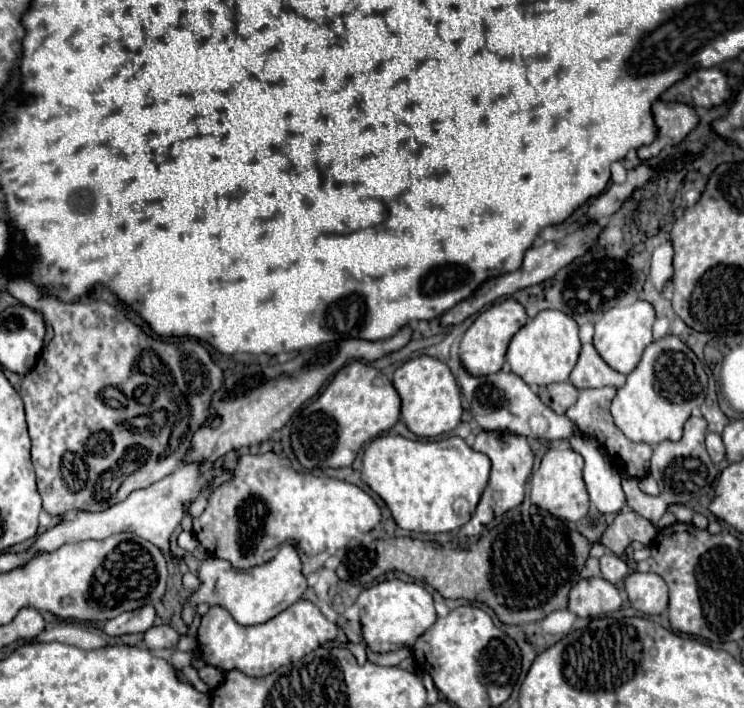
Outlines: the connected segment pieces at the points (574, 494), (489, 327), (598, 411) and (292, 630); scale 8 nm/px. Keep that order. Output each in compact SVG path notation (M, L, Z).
M549 449L541 459L539 469L529 481L531 503L551 515L567 521L579 521L589 511L589 495L583 481L583 457L571 449Z
M505 299L501 303L491 305L489 309L481 311L479 317L465 331L465 335L461 339L461 345L459 345L459 361L465 367L465 371L473 377L497 373L505 365L505 351L507 351L507 345L509 345L511 337L525 323L527 323L525 309L515 299Z
M599 387L599 389L583 389L579 393L579 399L573 407L567 409L567 417L577 425L577 429L587 435L587 437L593 437L599 441L599 445L605 449L605 453L609 455L611 463L615 465L615 469L627 477L645 477L649 473L649 459L651 459L651 445L647 443L633 443L629 441L621 429L617 429L617 425L613 423L613 417L609 413L609 405L615 397L617 389L615 387Z
M297 601L277 617L269 619L267 623L245 627L239 625L231 613L223 607L209 607L209 611L201 617L199 627L199 649L201 659L207 665L213 665L221 671L237 669L249 677L265 677L277 671L279 667L299 661L301 657L309 655L317 647L337 637L339 627L319 611L317 605L311 601Z

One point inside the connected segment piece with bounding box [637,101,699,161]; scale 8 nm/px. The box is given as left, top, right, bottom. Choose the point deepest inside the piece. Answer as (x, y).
(673, 121)

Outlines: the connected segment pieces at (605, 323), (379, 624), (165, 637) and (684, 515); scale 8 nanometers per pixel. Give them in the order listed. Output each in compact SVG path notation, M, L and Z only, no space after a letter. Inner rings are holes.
M635 301L633 305L613 307L605 311L601 319L595 323L593 339L595 349L599 351L599 355L603 355L603 361L609 367L615 367L615 371L623 375L629 375L637 367L643 349L653 341L651 337L653 321L655 321L655 309L647 301Z
M381 581L373 587L361 591L357 603L365 603L361 607L361 625L363 625L363 641L375 653L389 653L401 647L413 647L415 641L435 623L435 605L431 593L415 581Z
M161 625L161 627L151 627L145 633L145 645L151 651L163 651L163 649L175 649L179 641L179 633L173 631L169 625Z
M673 503L673 505L669 505L669 507L667 507L667 511L669 511L669 513L673 513L673 515L675 515L675 519L677 519L679 523L691 523L693 511L691 511L687 505L677 505L677 503Z

